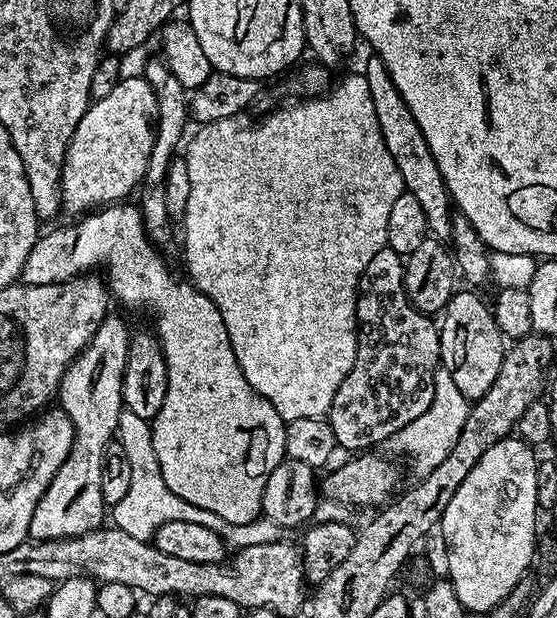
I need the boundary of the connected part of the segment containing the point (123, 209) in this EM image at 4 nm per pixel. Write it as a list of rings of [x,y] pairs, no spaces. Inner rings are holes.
[[[130,202],[105,205],[83,215],[77,222],[70,223],[74,224],[68,225],[66,229],[58,228],[55,232],[48,233],[47,236],[46,233],[39,235],[37,244],[34,245],[34,249],[31,250],[24,262],[24,270],[20,277],[21,283],[62,284],[66,280],[71,280],[74,276],[93,273],[103,264],[106,267],[104,276],[108,281],[109,291],[117,303],[119,300],[120,303],[127,304],[130,308],[147,308],[148,311],[155,312],[155,326],[153,325],[153,327],[156,329],[158,341],[162,344],[164,358],[168,366],[168,394],[164,394],[164,406],[160,406],[160,410],[154,415],[150,429],[152,430],[152,442],[156,450],[156,462],[160,462],[160,470],[164,474],[164,483],[168,485],[168,490],[172,490],[172,494],[176,494],[176,498],[184,498],[184,502],[192,502],[192,506],[200,506],[200,510],[212,510],[212,514],[220,514],[223,525],[250,524],[254,519],[259,519],[262,516],[262,495],[264,494],[264,486],[268,482],[268,474],[272,474],[272,470],[276,470],[276,466],[286,456],[284,434],[286,433],[287,421],[282,420],[280,414],[276,414],[274,407],[259,392],[252,390],[248,378],[244,378],[244,370],[240,370],[240,362],[236,362],[236,354],[232,350],[232,342],[228,338],[224,318],[220,318],[220,310],[216,310],[214,303],[199,288],[195,288],[189,279],[174,280],[169,266],[166,265],[169,264],[167,257],[163,256],[154,247],[154,244],[150,241],[150,235],[142,225],[141,211],[135,205],[133,208]]]

